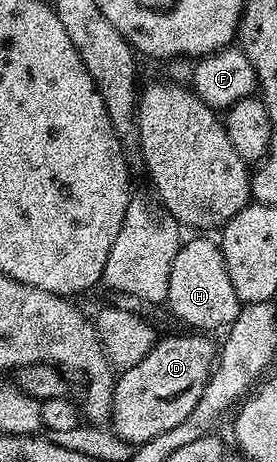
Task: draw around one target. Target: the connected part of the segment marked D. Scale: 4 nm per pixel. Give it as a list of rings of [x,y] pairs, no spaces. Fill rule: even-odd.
[[[189,334],[193,336],[169,336],[166,340],[158,339],[152,350],[143,358],[143,362],[135,362],[135,366],[124,369],[116,377],[113,385],[113,415],[111,431],[121,440],[134,446],[156,438],[159,434],[170,432],[191,410],[195,410],[195,402],[203,394],[209,377],[215,367],[218,349],[208,340],[205,334]]]

